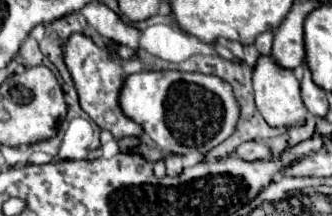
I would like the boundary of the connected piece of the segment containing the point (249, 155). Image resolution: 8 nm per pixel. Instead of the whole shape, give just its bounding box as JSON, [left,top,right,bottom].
[235,141,269,161]

